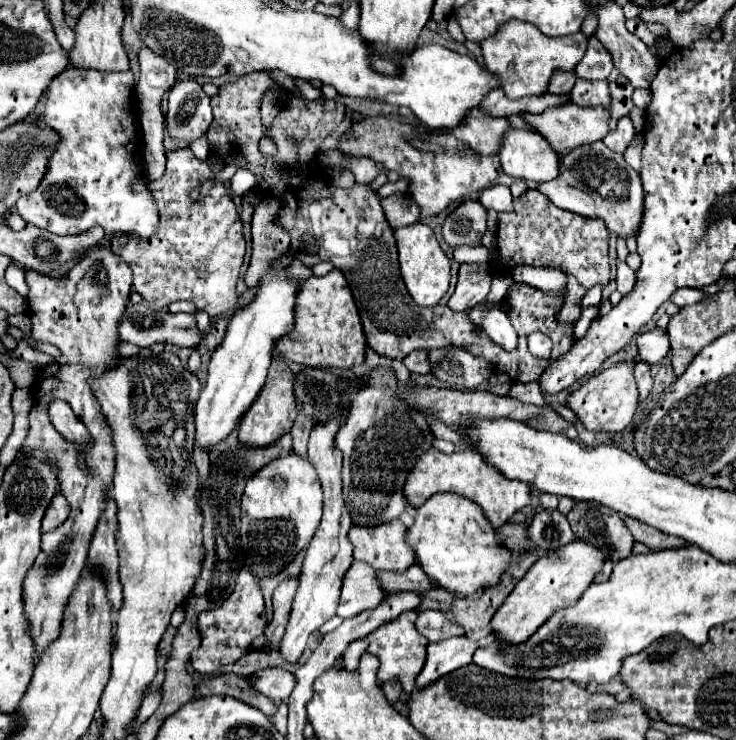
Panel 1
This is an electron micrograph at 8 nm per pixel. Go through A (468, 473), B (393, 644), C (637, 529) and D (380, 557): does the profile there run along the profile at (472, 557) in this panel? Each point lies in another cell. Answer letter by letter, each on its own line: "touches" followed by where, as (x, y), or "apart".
A: touches (463, 497)
B: apart
C: apart
D: touches (409, 544)

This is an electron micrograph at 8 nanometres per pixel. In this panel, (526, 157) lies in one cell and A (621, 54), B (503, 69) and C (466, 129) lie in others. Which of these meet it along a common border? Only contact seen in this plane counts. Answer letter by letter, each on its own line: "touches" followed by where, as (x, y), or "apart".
A: apart
B: apart
C: touches (499, 140)

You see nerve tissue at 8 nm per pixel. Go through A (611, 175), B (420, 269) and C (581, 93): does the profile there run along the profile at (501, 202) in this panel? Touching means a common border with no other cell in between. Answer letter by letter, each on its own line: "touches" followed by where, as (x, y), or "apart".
A: apart
B: apart
C: apart

